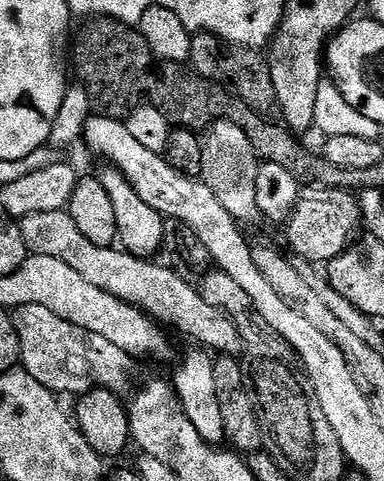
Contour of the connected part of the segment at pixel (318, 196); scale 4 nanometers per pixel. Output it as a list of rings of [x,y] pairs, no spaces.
[[[305,187],[300,190],[297,206],[289,216],[289,245],[298,254],[300,260],[310,263],[328,263],[334,261],[340,253],[350,248],[354,240],[353,232],[361,225],[361,209],[357,206],[357,197],[343,189],[322,189]]]

